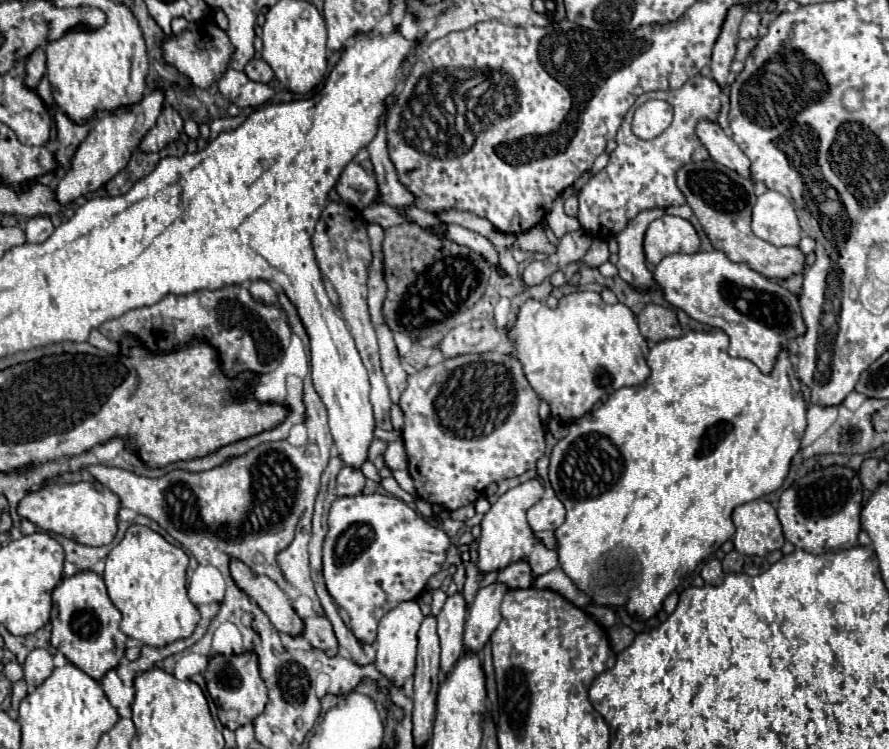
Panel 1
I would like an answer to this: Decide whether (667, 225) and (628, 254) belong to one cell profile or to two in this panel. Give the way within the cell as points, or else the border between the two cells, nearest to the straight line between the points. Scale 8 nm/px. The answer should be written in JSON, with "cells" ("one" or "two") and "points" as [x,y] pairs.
{"cells":"two","points":[[651,267],[649,267],[649,264],[647,263],[644,254],[644,236],[646,230],[648,229],[648,226],[654,220],[661,218],[665,213]]}

